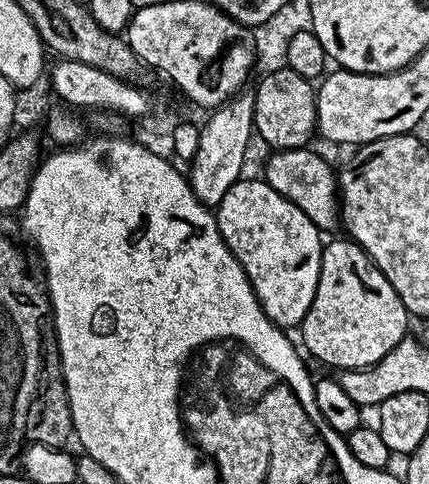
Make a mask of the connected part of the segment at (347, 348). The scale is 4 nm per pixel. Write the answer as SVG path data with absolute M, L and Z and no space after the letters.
M352 239L333 241L321 251L321 270L319 283L315 287L315 299L311 299L311 307L299 326L301 337L305 340L304 352L322 361L325 365L334 365L334 370L362 369L368 365L379 363L391 347L406 340L411 322L411 314L403 307L403 299L395 295L395 287L387 283L383 271L364 253L361 246Z

